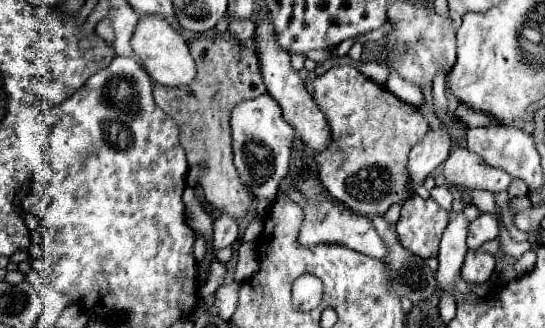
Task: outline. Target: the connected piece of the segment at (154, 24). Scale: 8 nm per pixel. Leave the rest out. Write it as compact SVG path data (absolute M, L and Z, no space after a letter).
M142 16L134 28L132 36L132 48L138 54L142 66L158 84L170 84L170 86L186 86L196 74L194 58L190 56L188 44L182 38L182 34L168 22L162 20L162 16Z

